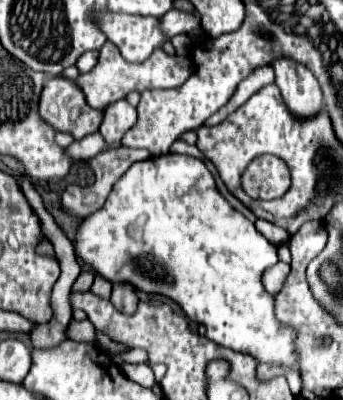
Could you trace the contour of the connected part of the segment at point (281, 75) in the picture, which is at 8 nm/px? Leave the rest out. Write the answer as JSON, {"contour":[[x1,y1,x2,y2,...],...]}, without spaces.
{"contour":[[274,58,272,68,276,72,276,84,282,92,282,98,294,114,314,114,322,110,322,92,318,80,310,70,288,58]]}

